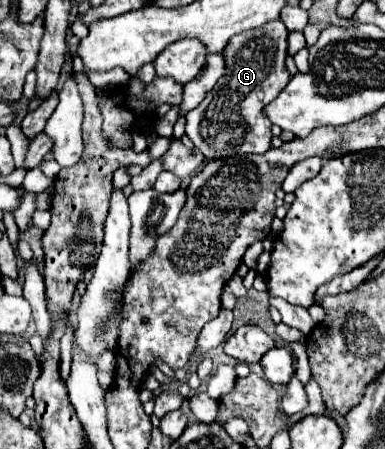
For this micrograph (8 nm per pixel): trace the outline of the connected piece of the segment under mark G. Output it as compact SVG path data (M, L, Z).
M280 19L258 29L234 35L224 49L226 73L204 101L186 113L186 135L204 153L206 159L230 155L264 155L270 149L272 123L264 115L264 107L286 87L290 73L284 67L288 55L288 31Z

